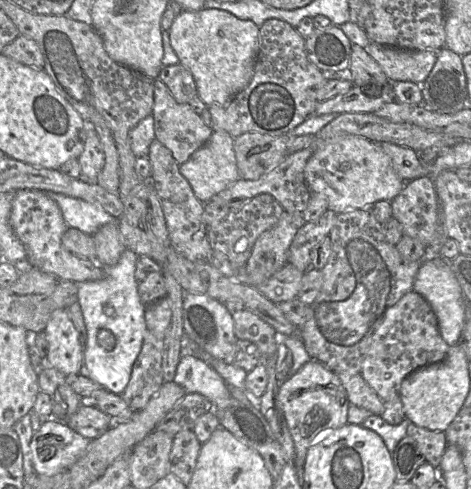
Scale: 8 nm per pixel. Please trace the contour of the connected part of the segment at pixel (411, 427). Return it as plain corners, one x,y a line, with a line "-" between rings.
409,422
407,436
415,440
425,457
425,462
438,469
448,445
444,432
427,430

